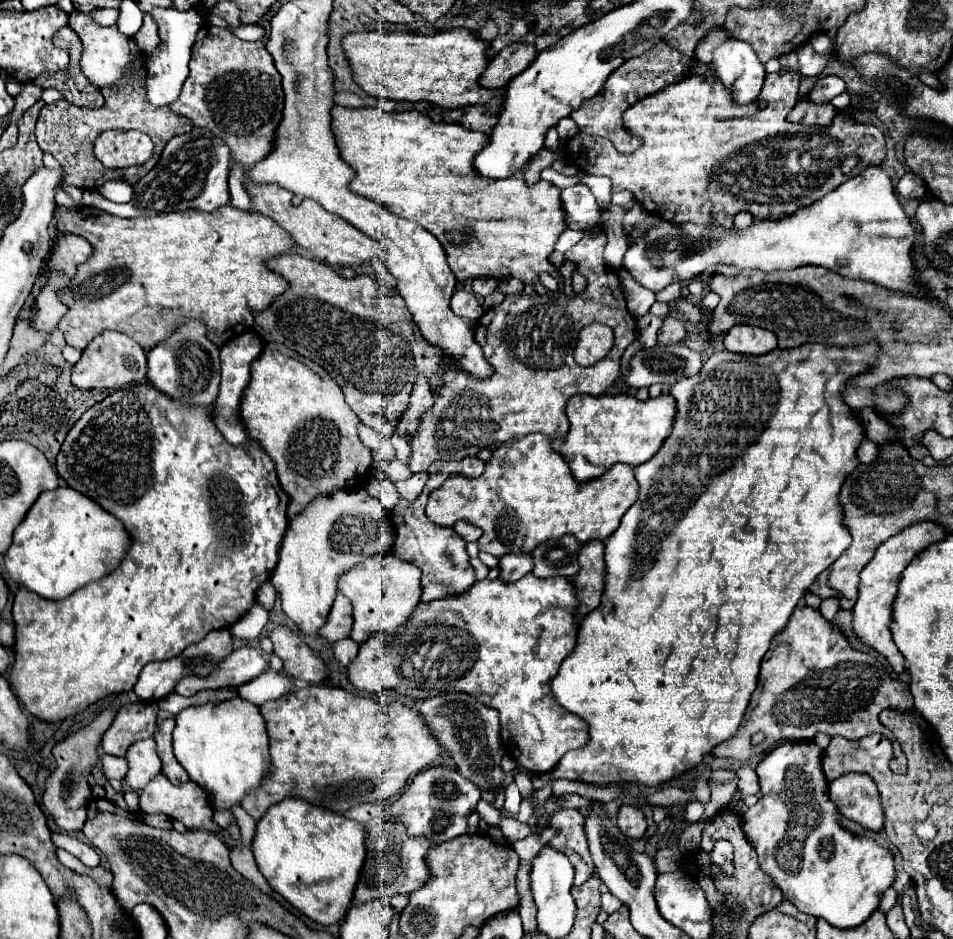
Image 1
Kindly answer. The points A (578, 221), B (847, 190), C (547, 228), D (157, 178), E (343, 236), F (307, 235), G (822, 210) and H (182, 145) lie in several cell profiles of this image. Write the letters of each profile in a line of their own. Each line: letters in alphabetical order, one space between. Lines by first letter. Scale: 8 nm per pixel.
A
B G
C
D H
E F

